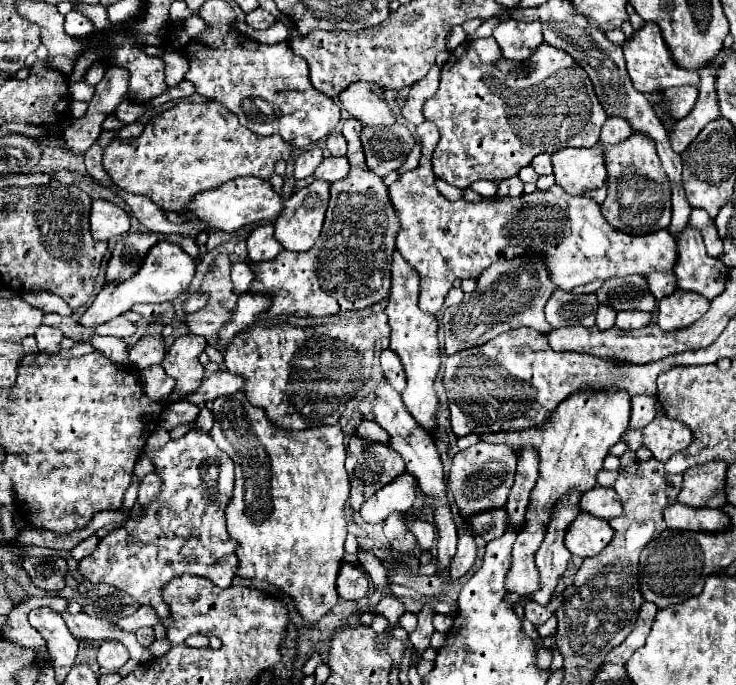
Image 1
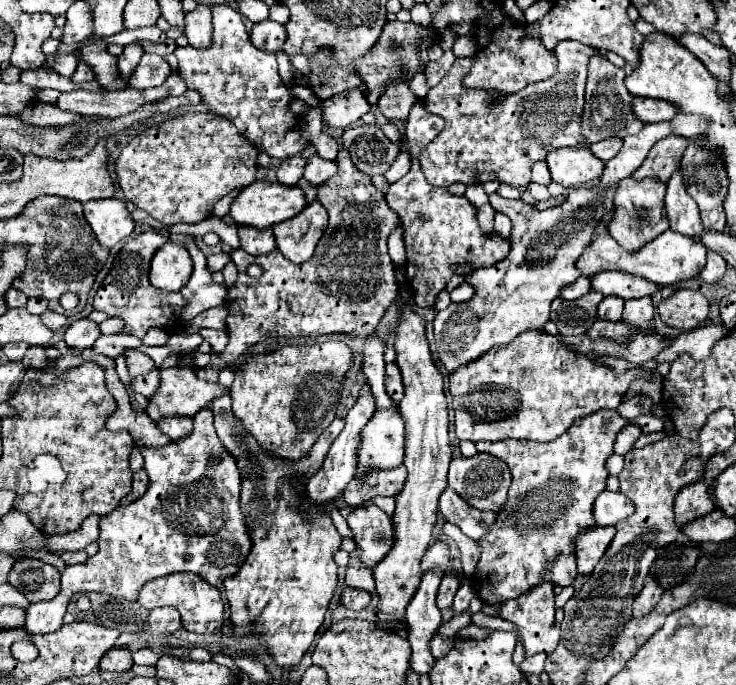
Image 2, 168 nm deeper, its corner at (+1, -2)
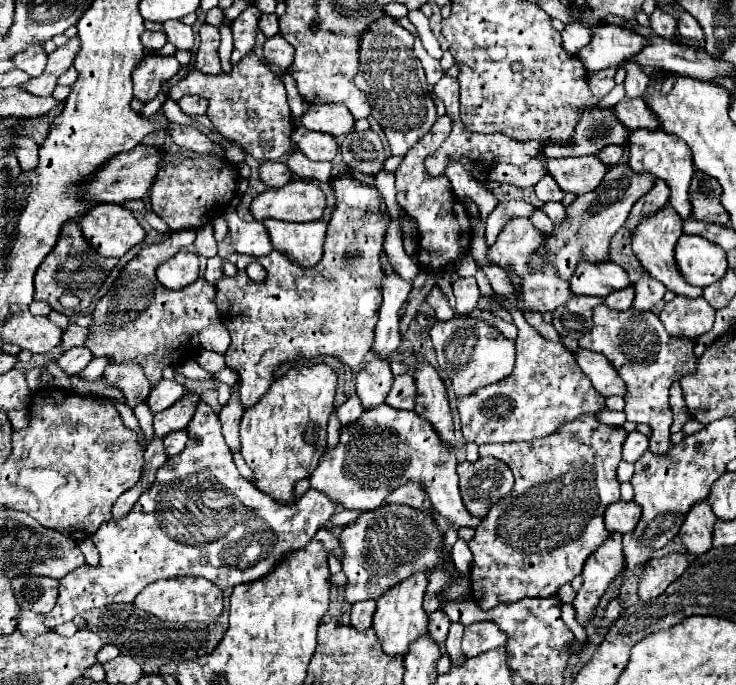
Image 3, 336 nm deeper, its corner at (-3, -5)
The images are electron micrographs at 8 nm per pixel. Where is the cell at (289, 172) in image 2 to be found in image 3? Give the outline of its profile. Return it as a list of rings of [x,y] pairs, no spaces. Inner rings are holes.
[[[264,162],[260,166],[260,180],[268,188],[282,188],[290,182],[290,172],[284,162]]]

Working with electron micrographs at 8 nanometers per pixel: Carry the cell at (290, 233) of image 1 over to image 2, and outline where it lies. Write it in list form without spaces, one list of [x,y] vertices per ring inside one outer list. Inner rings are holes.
[[[314,199],[296,217],[272,227],[276,247],[292,263],[304,263],[312,257],[314,247],[322,237],[326,225],[328,225],[326,209],[318,199]]]

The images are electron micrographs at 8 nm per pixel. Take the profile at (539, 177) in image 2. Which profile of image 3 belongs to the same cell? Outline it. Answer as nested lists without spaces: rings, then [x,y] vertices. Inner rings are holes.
[[[548,174],[534,186],[534,190],[542,202],[562,202],[562,198],[564,198],[564,192],[560,192],[560,188],[556,188],[556,182]]]

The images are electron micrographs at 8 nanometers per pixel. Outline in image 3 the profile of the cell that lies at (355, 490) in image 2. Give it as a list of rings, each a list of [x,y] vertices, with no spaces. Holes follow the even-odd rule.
[[[404,484],[404,486],[396,488],[396,492],[392,492],[392,496],[388,496],[386,502],[388,504],[408,504],[412,508],[426,510],[426,512],[432,510],[432,502],[424,494],[424,490],[416,484]]]

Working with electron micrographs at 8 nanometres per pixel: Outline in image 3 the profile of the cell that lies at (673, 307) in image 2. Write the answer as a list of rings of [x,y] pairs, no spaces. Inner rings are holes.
[[[674,296],[674,300],[666,302],[660,320],[670,336],[694,340],[712,330],[714,314],[716,310],[702,296]]]

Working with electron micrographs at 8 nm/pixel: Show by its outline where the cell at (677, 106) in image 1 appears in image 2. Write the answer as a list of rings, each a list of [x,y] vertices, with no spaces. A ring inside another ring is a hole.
[[[634,97],[634,113],[636,113],[636,117],[640,117],[640,121],[658,123],[658,121],[670,121],[680,111],[676,109],[676,105],[670,105],[668,101]]]

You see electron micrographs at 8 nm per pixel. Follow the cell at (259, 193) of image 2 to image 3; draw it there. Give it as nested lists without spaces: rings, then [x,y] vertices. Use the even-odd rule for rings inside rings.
[[[288,182],[280,190],[266,190],[252,202],[256,220],[276,218],[284,222],[314,222],[324,216],[326,196],[312,182]]]

